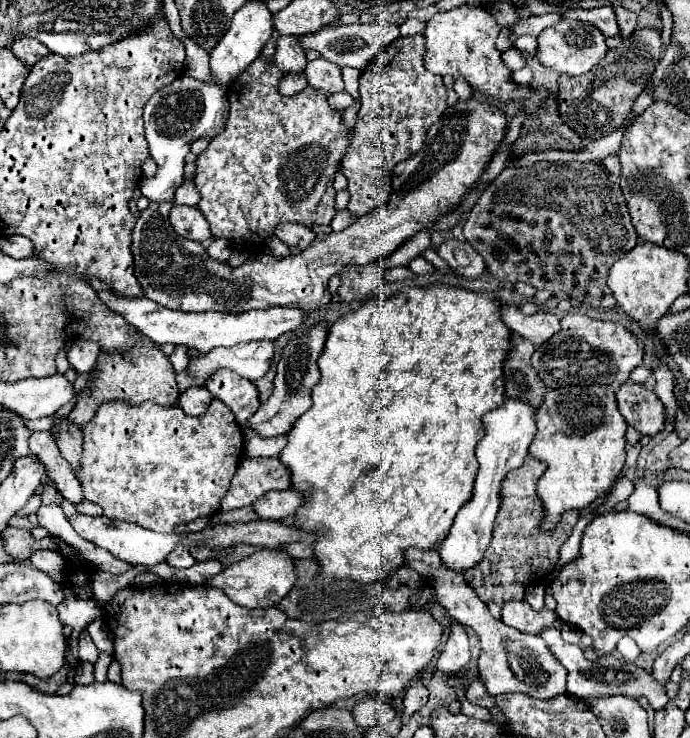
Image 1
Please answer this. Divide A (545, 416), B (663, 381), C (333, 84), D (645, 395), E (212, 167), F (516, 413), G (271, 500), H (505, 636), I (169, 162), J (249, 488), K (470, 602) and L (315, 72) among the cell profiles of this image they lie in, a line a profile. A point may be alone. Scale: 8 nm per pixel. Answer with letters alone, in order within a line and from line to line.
A
B
C L
D
E
F
G
H K
I
J

